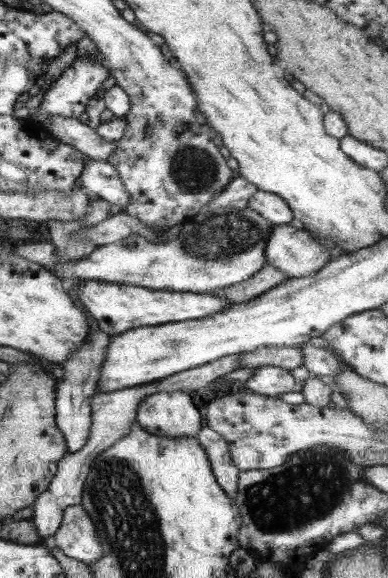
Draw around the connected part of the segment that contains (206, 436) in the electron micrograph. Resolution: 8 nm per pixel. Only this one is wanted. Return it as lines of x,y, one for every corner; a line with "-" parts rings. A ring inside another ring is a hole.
208,425
202,426
196,437
208,455
216,482
234,499
238,492
238,476
241,470
232,462
228,441

